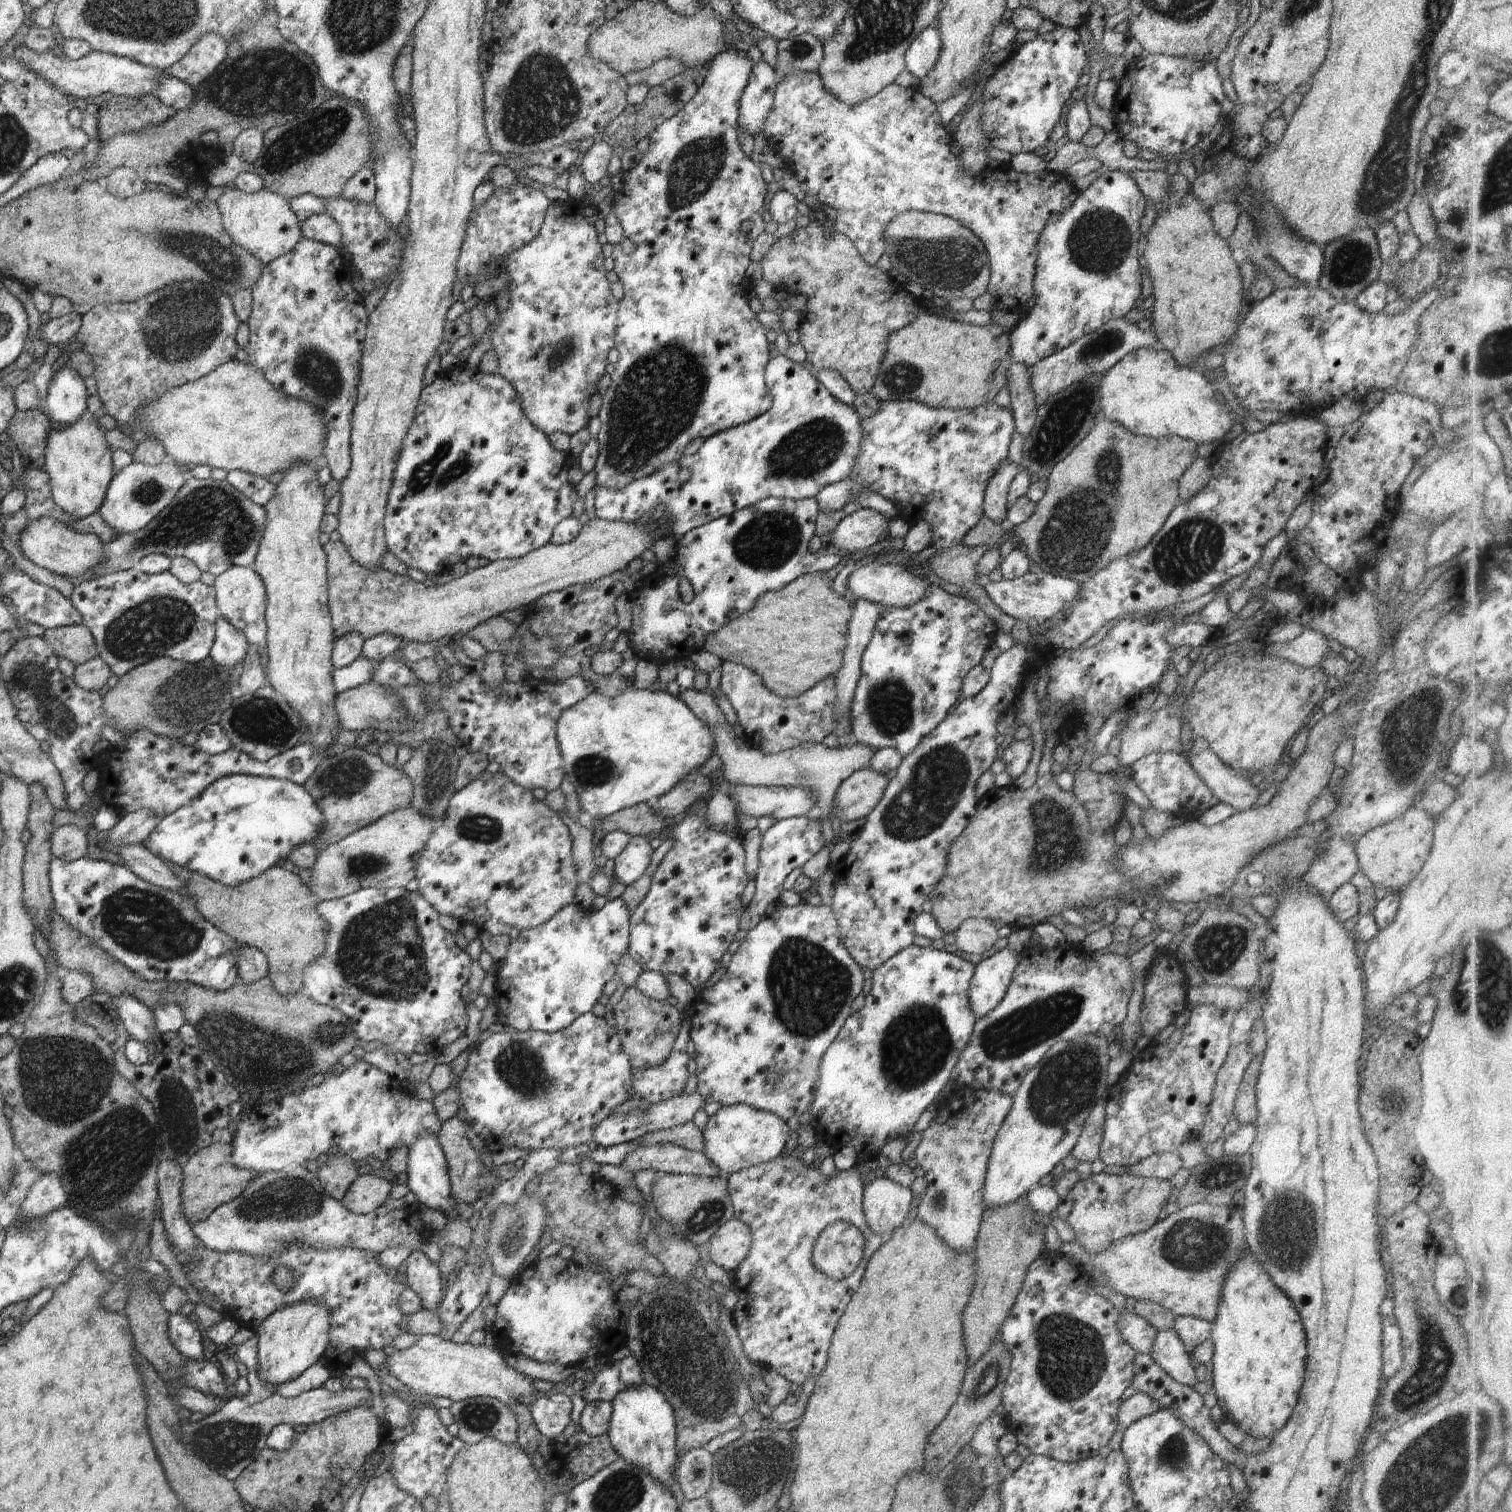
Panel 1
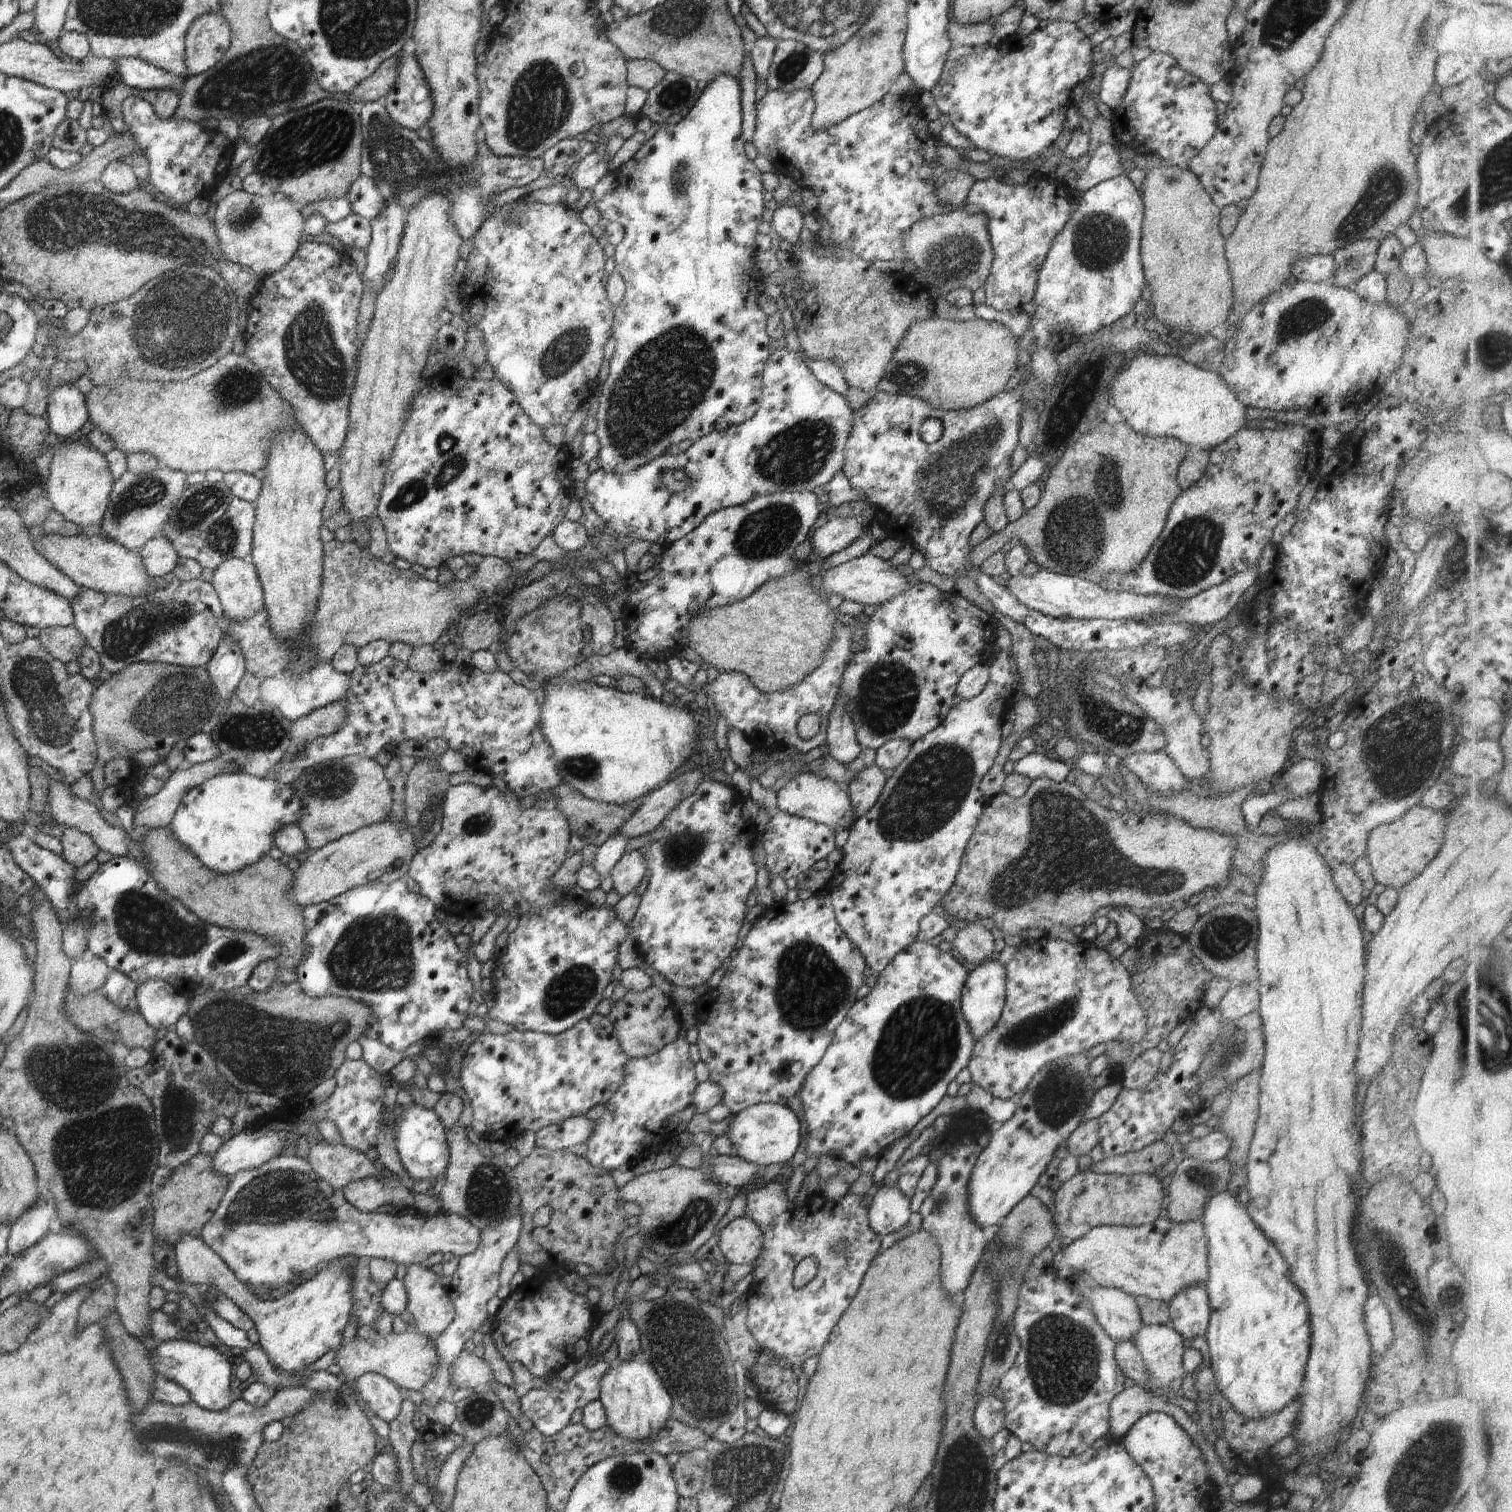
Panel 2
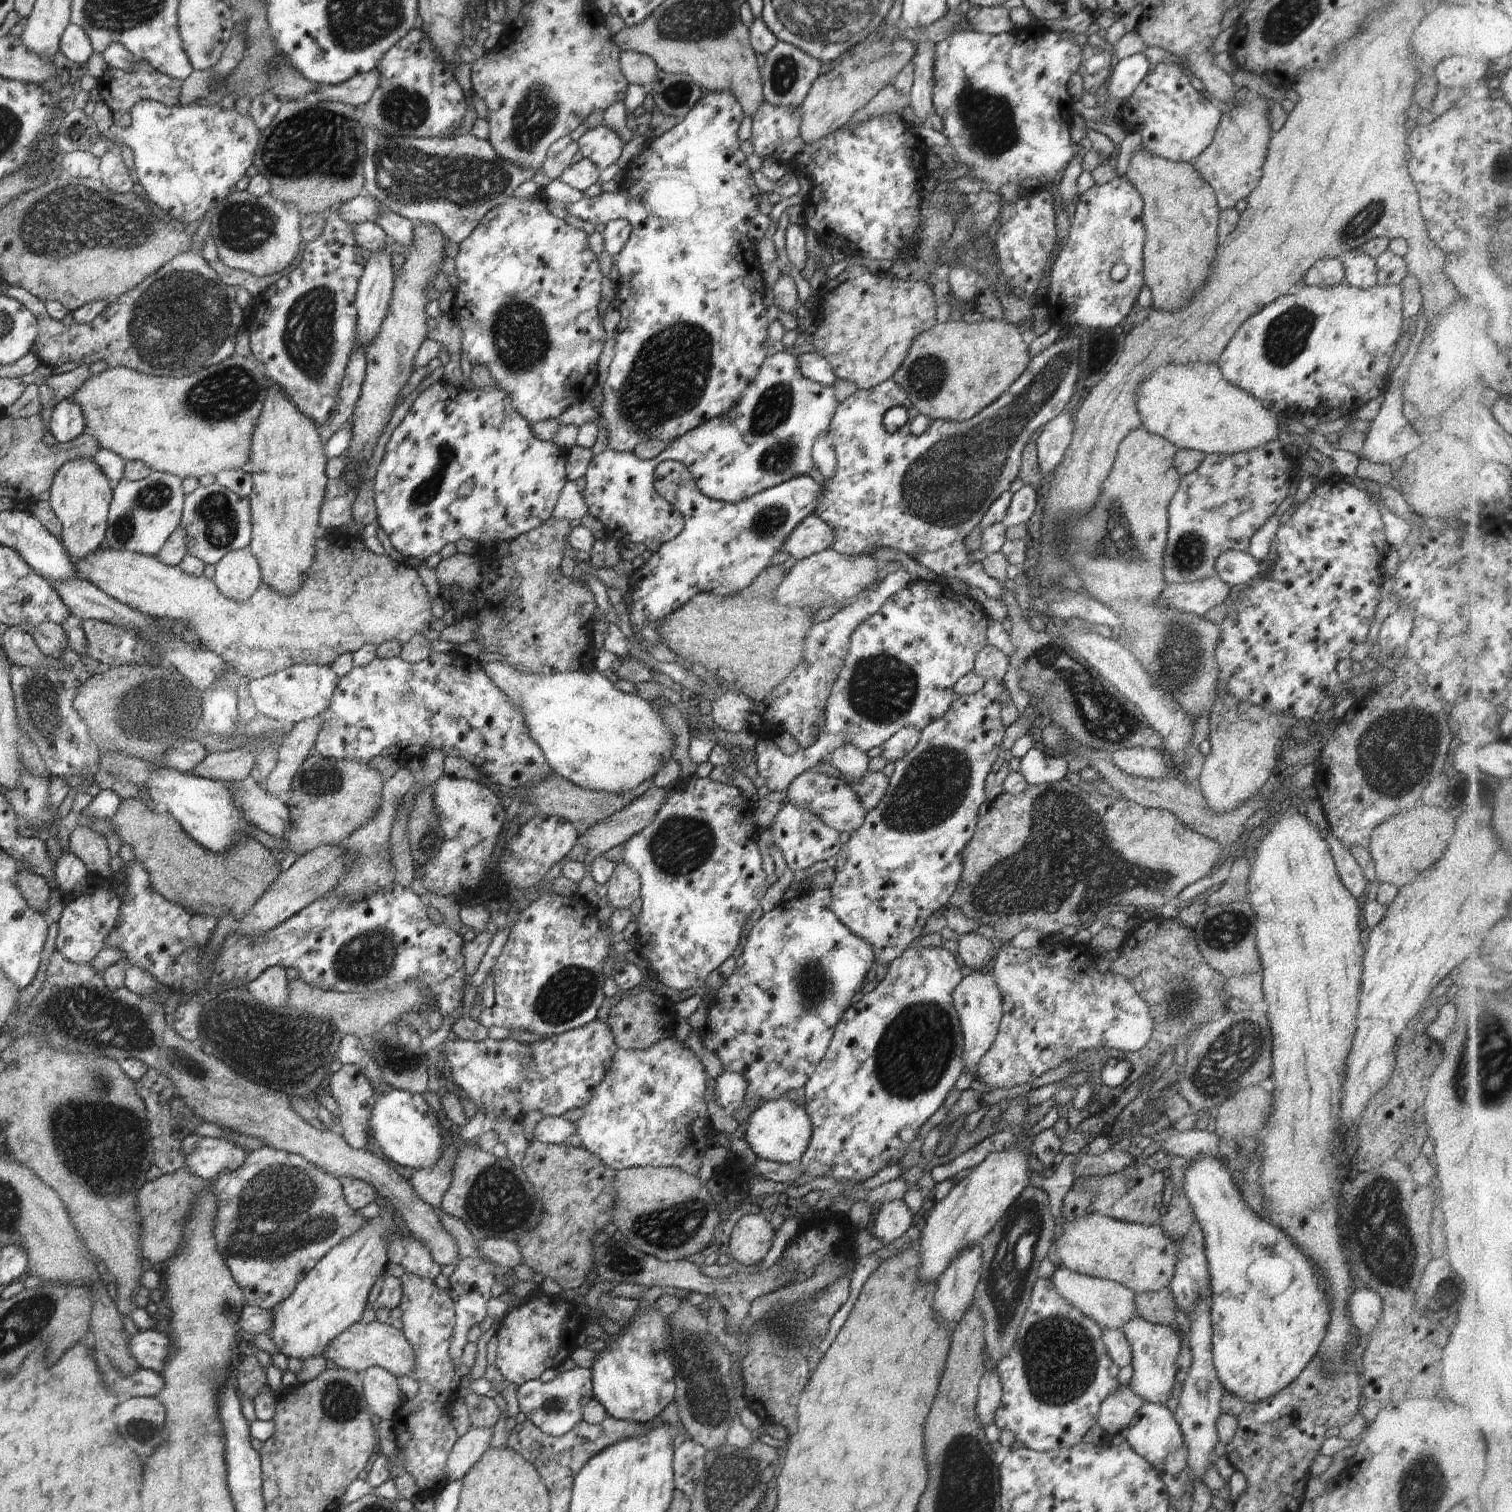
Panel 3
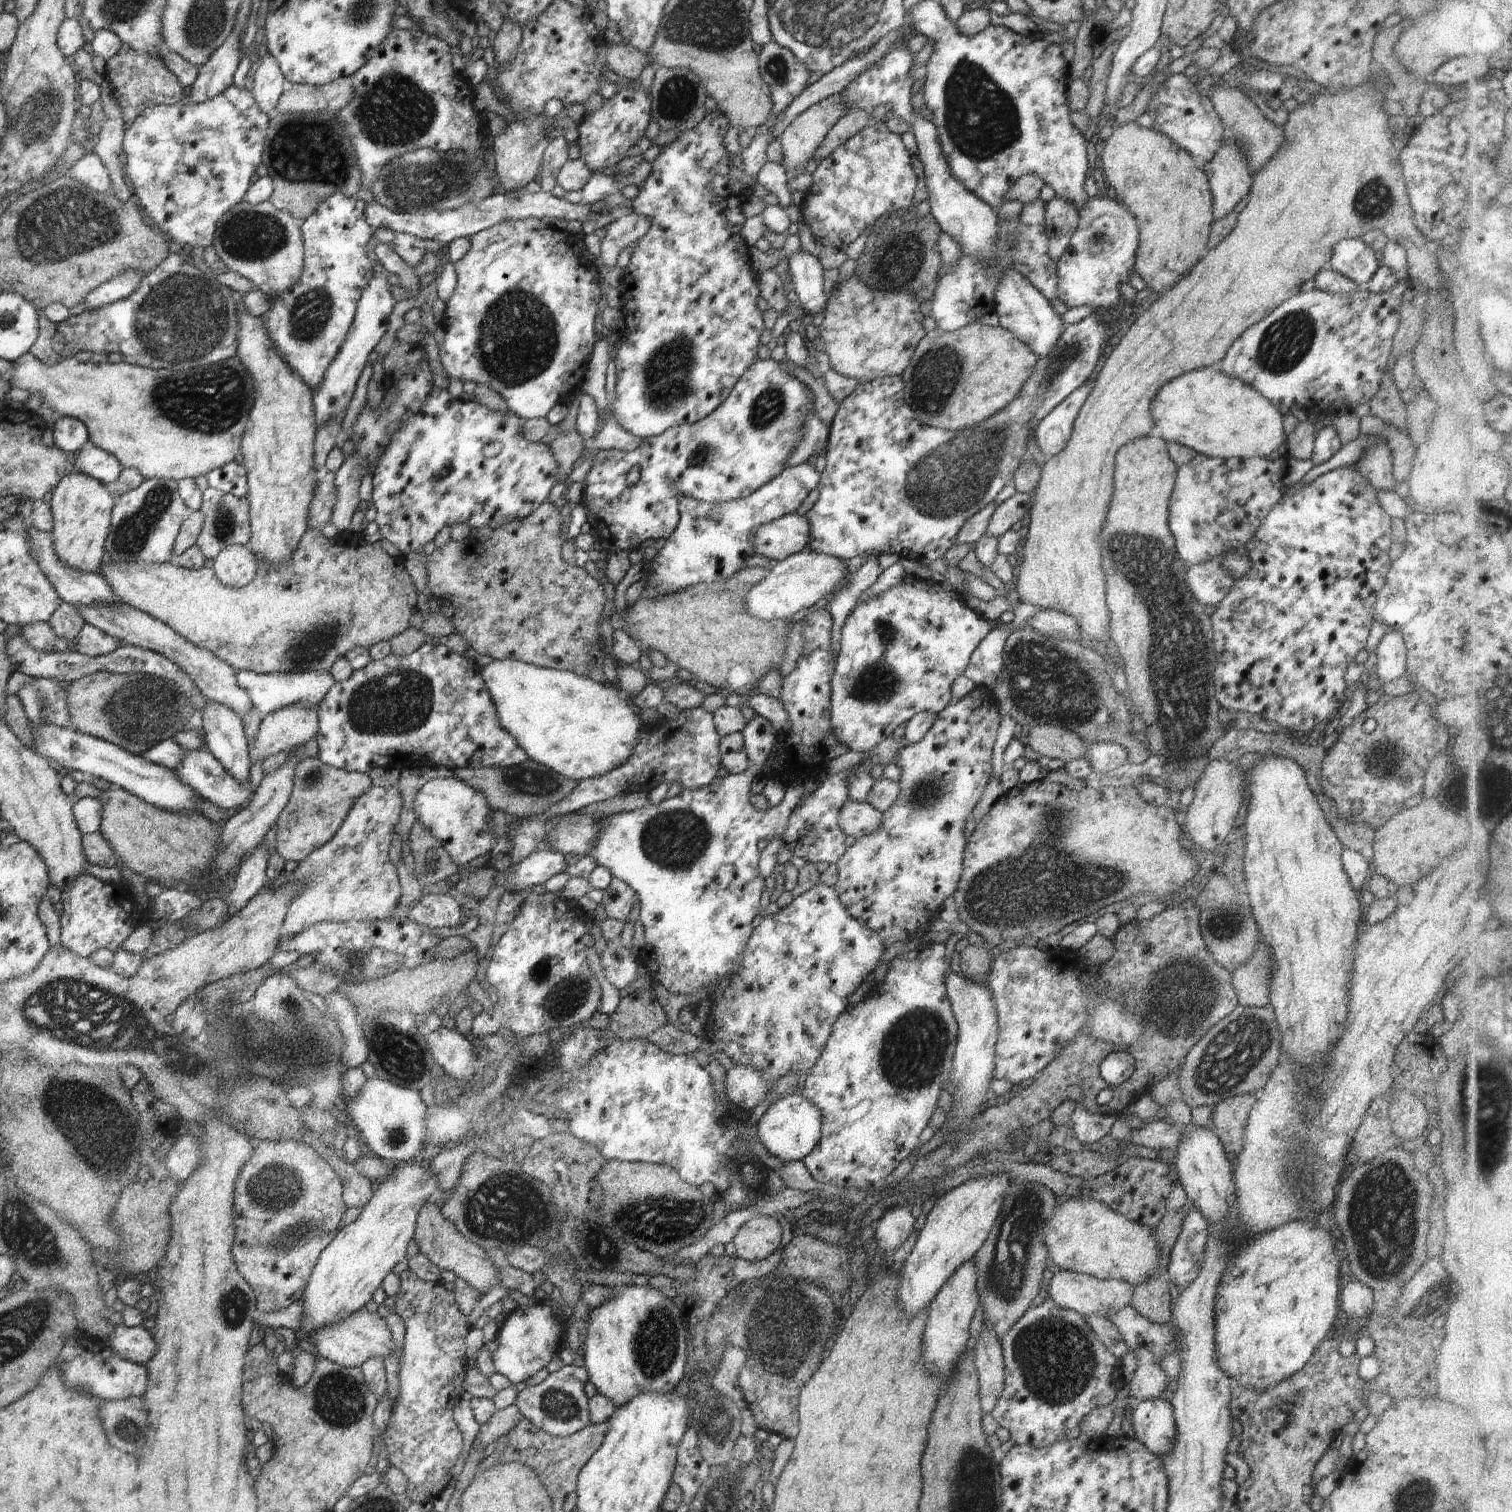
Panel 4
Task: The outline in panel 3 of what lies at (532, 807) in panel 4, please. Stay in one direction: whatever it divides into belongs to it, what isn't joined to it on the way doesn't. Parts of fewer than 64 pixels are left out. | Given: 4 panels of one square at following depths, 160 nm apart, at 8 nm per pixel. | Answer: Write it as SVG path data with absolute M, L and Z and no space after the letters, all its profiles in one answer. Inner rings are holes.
M552 772L538 786L529 787L528 789L519 788L517 792L520 797L526 798L524 800L526 803L534 804L539 814L544 814L547 817L557 816L573 824L581 837L586 834L586 831L591 826L606 820L616 811L621 811L652 786L653 779L650 779L645 780L640 786L625 793L616 794L607 793L606 791L591 791L580 788L569 780L562 778L556 772Z

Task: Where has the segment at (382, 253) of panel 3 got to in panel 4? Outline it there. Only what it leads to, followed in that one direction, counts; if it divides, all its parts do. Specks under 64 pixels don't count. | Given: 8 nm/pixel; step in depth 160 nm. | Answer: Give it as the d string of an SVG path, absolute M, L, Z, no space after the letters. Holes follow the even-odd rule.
M378 268L371 276L366 288L362 289L362 296L358 299L355 317L350 330L346 333L344 344L327 368L322 384L312 390L317 428L319 424L329 418L344 418L345 410L348 408L357 387L358 379L366 366L368 355L376 348L380 338L388 330L388 319L392 314L395 300L391 295L391 285L386 274L386 271Z

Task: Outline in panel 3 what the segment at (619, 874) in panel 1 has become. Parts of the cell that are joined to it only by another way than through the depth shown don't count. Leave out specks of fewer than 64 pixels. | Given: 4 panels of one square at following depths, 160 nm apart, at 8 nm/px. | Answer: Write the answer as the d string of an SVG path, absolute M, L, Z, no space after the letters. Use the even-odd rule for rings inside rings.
M624 862L615 865L606 886L608 886L609 905L617 909L628 908L641 892L641 880L638 874Z

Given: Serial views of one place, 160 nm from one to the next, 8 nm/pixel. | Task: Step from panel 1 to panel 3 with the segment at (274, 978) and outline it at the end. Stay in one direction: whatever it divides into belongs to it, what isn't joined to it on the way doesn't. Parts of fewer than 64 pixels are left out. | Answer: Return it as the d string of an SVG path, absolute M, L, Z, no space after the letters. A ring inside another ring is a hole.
M135 797L121 799L118 812L110 822L122 844L128 844L134 850L135 860L146 869L153 890L170 902L182 906L190 914L206 915L217 919L231 915L234 922L238 923L281 873L279 862L270 854L270 850L252 837L238 842L232 852L207 851L183 831L180 823L170 812L164 809L149 810L147 806L144 806L142 800Z

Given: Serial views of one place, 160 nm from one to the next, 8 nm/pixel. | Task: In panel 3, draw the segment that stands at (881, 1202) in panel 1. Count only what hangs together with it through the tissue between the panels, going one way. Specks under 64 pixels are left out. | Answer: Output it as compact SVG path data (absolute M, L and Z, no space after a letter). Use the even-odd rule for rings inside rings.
M902 1199L886 1200L880 1205L871 1232L874 1232L874 1237L887 1245L912 1227L912 1220L914 1215Z

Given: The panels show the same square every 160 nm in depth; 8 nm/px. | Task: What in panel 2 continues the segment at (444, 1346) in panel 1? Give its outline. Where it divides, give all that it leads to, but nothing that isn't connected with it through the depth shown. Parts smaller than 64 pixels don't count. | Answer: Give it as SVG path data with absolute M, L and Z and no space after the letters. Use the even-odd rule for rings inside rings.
M407 1330L405 1333L391 1333L387 1336L376 1334L372 1340L360 1340L357 1336L348 1341L346 1346L336 1350L335 1364L347 1376L348 1380L356 1380L366 1373L376 1373L391 1380L398 1388L422 1392L425 1384L437 1371L439 1356L435 1342L425 1334ZM465 1350L451 1364L450 1378L457 1389L474 1388L475 1392L489 1389L489 1384L495 1380L488 1361Z

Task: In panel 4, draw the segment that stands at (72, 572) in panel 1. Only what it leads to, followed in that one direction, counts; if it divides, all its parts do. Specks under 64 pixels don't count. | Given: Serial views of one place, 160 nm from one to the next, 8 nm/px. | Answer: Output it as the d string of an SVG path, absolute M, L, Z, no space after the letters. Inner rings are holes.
M308 529L300 539L293 559L274 569L257 560L254 580L244 588L223 585L213 569L193 571L174 562L106 560L98 574L124 604L148 613L167 624L180 636L201 649L212 652L234 670L270 673L326 671L353 648L369 648L380 641L389 641L410 627L416 608L414 585L401 559L391 557L378 544L368 543L363 536L348 531L329 539L318 529Z

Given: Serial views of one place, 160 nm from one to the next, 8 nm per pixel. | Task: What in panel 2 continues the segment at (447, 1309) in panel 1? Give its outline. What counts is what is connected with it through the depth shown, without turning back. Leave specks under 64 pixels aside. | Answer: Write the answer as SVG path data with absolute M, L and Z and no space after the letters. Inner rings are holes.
M521 1213L505 1216L497 1225L480 1231L481 1239L474 1252L460 1257L459 1265L452 1280L447 1286L447 1293L455 1308L454 1320L435 1338L435 1347L439 1356L437 1371L425 1384L422 1390L423 1402L431 1407L440 1401L449 1399L451 1364L464 1351L464 1343L468 1342L484 1321L489 1317L486 1310L488 1300L497 1295L500 1288L499 1272L503 1258L517 1244L522 1228Z

